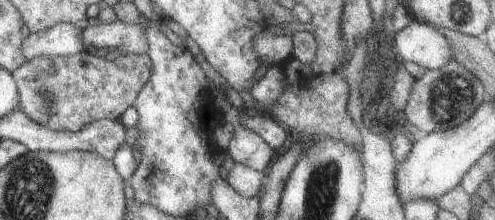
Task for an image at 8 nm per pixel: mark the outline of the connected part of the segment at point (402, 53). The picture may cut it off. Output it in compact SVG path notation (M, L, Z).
M414 18L396 32L395 39L394 52L400 63L414 62L431 71L454 60L449 40L436 27Z

